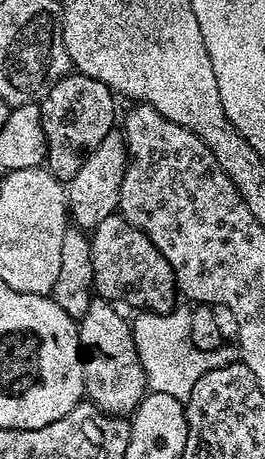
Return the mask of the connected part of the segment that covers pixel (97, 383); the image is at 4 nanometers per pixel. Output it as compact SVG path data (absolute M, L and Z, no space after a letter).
M91 300L78 321L78 343L82 354L82 373L86 376L85 396L103 413L130 415L148 392L146 372L134 346L130 321L120 319L109 301Z

